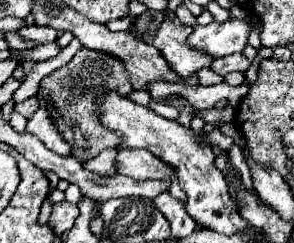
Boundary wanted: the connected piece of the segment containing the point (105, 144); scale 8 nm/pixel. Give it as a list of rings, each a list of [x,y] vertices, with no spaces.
[[[82,48],[66,66],[58,68],[56,72],[52,72],[48,78],[44,78],[40,82],[40,92],[38,98],[44,100],[46,96],[52,100],[54,108],[62,114],[62,118],[56,122],[58,128],[62,130],[64,138],[68,144],[74,144],[72,138],[72,126],[78,126],[84,134],[84,138],[88,140],[90,148],[84,152],[74,152],[74,156],[78,156],[78,160],[84,160],[88,156],[98,156],[102,150],[106,148],[116,148],[118,146],[118,138],[114,138],[114,134],[110,134],[104,126],[100,126],[98,122],[98,100],[108,92],[108,90],[116,90],[122,96],[128,96],[132,90],[130,78],[124,72],[122,62],[108,58],[102,52],[94,52],[94,50],[86,50]]]

